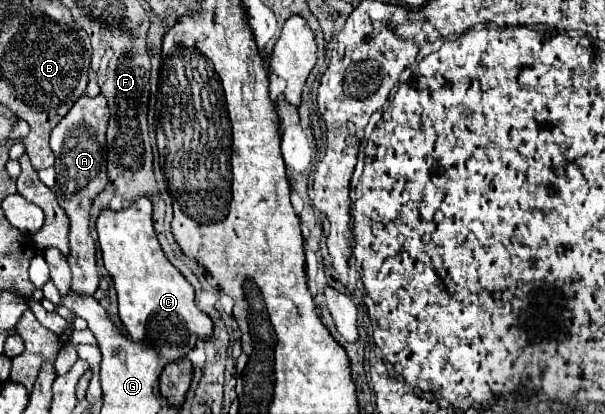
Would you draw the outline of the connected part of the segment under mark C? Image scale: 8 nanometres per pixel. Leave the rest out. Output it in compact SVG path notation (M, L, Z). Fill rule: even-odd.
M146 197L122 211L104 209L96 229L104 267L114 279L118 317L132 341L154 349L160 359L170 363L184 359L198 341L212 335L212 319L196 307L194 287L164 257L152 227L152 203Z

